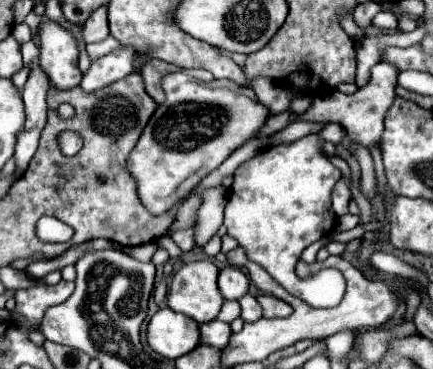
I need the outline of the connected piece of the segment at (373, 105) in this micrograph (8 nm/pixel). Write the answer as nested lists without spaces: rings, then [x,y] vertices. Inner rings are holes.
[[[378,63],[371,69],[371,78],[367,85],[359,88],[355,93],[346,95],[340,91],[330,91],[324,95],[314,95],[312,105],[298,115],[298,121],[322,121],[322,123],[340,123],[352,141],[358,145],[366,145],[372,149],[380,143],[380,135],[384,129],[386,113],[394,102],[397,84],[398,69],[388,63]]]

